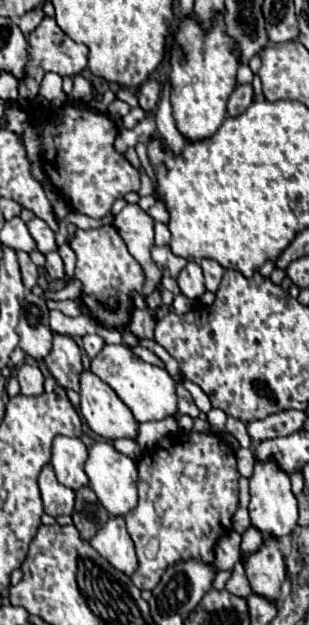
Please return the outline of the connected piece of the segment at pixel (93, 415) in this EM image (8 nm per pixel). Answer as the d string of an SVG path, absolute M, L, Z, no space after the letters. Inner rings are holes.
M93 372L81 374L81 412L89 428L105 438L131 438L139 434L139 422L133 418L131 410L117 398L117 394Z

